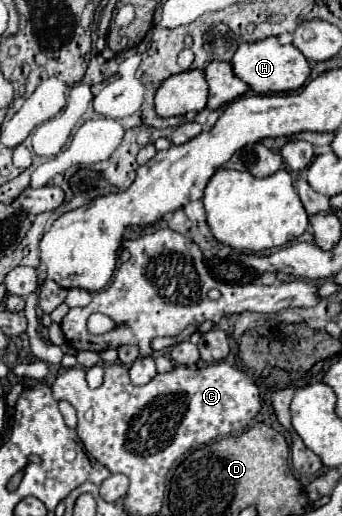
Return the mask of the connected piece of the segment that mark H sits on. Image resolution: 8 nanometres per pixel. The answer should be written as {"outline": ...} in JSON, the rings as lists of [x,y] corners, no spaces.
{"outline":[[[265,38],[259,42],[241,44],[231,58],[231,68],[233,74],[239,80],[243,80],[255,94],[277,94],[277,92],[299,90],[311,72],[305,56],[293,44],[281,46],[277,38]]]}

